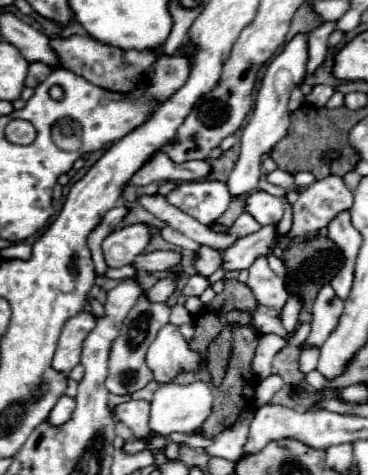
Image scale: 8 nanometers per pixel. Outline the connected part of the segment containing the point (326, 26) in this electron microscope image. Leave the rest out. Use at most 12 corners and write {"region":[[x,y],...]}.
{"region":[[326,21],[310,35],[310,61],[306,75],[324,61],[324,39],[336,29]]}

